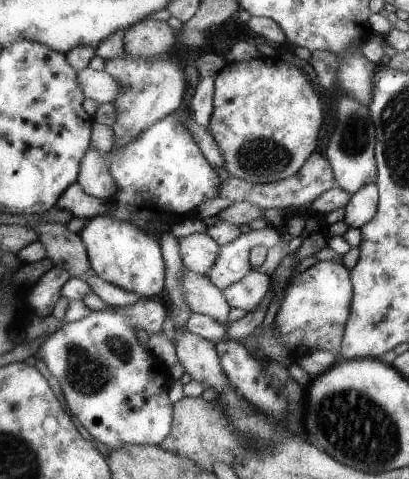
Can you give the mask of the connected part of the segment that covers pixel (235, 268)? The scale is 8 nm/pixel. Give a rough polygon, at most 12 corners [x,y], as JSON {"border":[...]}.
{"border":[[270,223],[219,246],[205,276],[221,291],[250,270],[252,246],[279,241]]}

